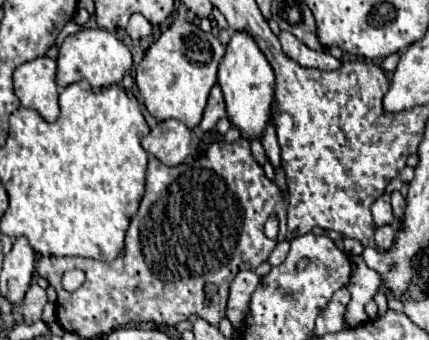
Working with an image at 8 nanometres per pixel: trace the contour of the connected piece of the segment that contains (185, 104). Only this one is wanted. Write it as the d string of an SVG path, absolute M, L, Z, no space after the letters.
M178 16L174 24L148 48L144 60L136 68L136 86L148 112L158 122L176 118L188 124L188 128L196 128L202 120L210 88L216 84L216 72L224 52L226 48L214 34L202 32L198 26L186 22L184 16Z

